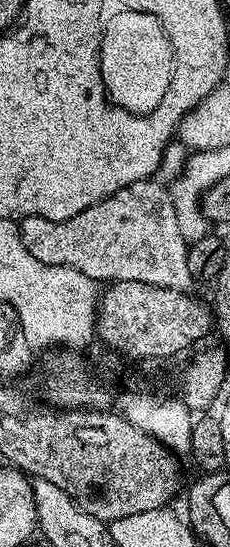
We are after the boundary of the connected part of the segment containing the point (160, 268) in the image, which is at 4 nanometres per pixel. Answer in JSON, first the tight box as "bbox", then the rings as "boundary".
{"bbox":[18,178,193,289],"boundary":[[[152,178],[133,182],[68,220],[24,216],[18,225],[25,248],[39,262],[81,270],[96,282],[132,280],[190,289],[193,277],[187,261],[189,241],[181,234],[170,187],[157,181]]]}

